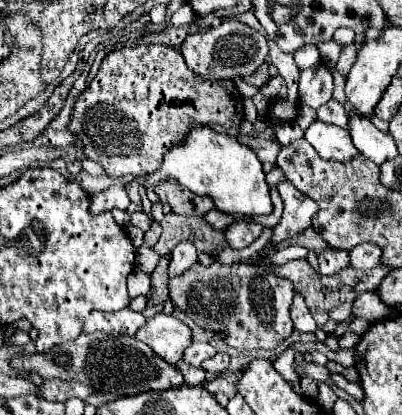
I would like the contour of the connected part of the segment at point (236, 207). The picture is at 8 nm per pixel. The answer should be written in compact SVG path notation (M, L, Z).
M211 127L193 129L183 145L173 145L165 155L161 169L145 179L147 187L159 183L159 179L173 177L185 189L195 195L209 195L215 201L215 209L235 215L269 215L273 203L269 197L269 187L265 183L263 165L249 145L237 141L237 137L217 133Z

